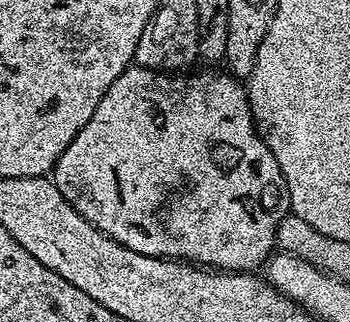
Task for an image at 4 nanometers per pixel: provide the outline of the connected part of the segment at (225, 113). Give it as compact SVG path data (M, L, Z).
M130 65L103 93L103 101L99 101L99 109L91 113L91 121L79 129L79 133L63 149L59 161L53 167L51 178L53 184L73 204L74 209L88 223L95 225L107 237L119 241L119 245L127 245L127 249L135 249L135 253L156 255L166 259L188 261L194 265L210 265L226 273L249 273L257 267L277 247L276 233L280 221L290 214L287 181L283 177L283 169L279 169L279 161L275 161L275 153L262 141L257 132L257 124L253 121L253 109L249 105L249 92L246 84L238 76L225 69L209 69L206 75L185 75L189 73L169 74L153 71L150 67Z

